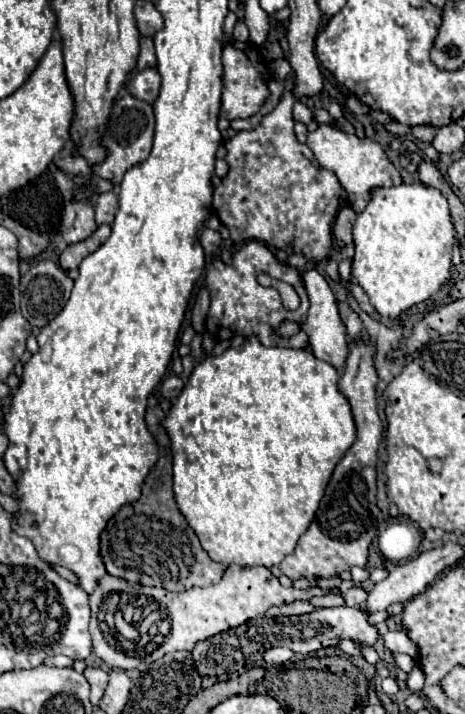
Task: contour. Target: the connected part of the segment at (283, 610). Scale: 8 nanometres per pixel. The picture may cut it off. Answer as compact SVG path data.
M291 602L291 604L277 606L277 608L269 608L267 616L299 616L299 614L307 614L313 610L315 606L311 606L309 602Z

